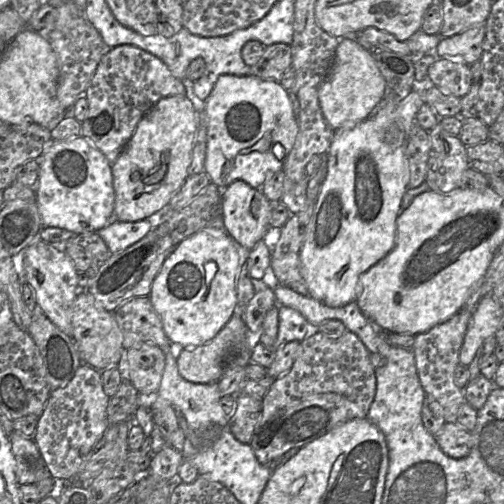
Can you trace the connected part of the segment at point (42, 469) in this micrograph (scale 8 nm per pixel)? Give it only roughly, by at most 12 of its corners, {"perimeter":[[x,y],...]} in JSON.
{"perimeter":[[8,437],[19,485],[51,475],[34,439]]}

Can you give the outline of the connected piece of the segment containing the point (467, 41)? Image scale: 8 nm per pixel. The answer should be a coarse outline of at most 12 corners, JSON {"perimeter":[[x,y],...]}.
{"perimeter":[[486,24],[441,38],[434,54],[470,65],[481,58]]}

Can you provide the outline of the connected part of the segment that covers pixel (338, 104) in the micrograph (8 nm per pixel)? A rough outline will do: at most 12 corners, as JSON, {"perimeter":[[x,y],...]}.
{"perimeter":[[339,40],[318,90],[335,129],[369,118],[388,92],[368,50]]}

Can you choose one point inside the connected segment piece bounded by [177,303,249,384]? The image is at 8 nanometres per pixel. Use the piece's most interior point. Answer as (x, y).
(204, 364)

